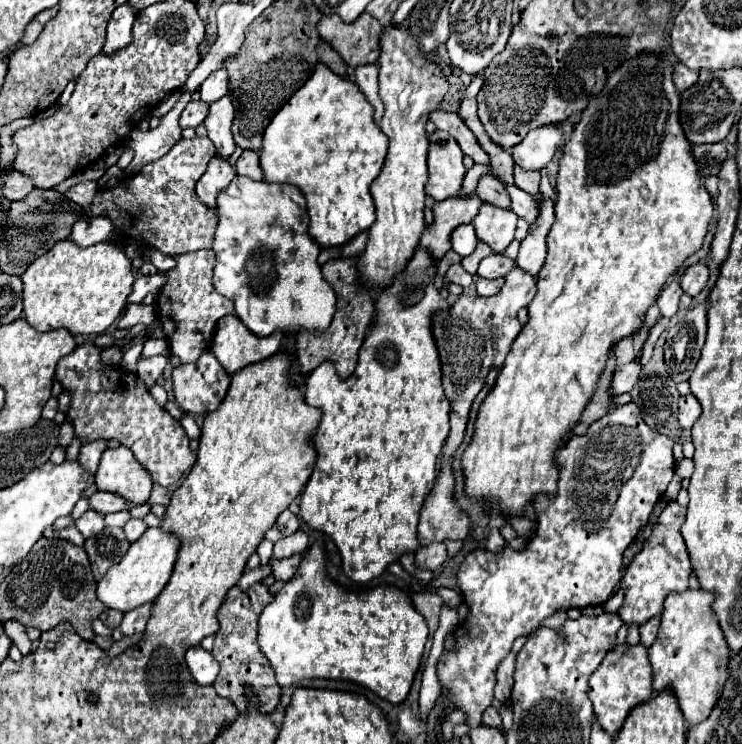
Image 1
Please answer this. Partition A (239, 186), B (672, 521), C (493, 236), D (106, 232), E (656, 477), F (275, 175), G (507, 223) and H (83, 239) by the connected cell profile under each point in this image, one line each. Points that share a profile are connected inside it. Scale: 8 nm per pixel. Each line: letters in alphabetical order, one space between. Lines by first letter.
A
B
C G
D H
E
F

